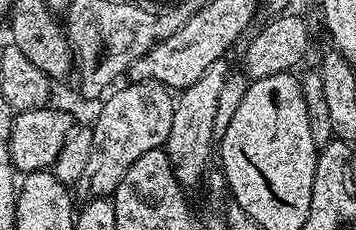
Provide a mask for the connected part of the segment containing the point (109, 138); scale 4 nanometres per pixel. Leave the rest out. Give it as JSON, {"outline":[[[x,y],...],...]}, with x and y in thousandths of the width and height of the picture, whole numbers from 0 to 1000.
{"outline":[[[424,352],[362,357],[357,374],[340,396],[317,391],[278,452],[284,465],[270,500],[270,535],[256,539],[253,683],[230,770],[219,770],[208,804],[216,870],[244,874],[323,852],[343,770],[354,770],[354,748],[365,739],[365,717],[376,717],[376,700],[388,700],[399,665],[452,652],[472,617],[494,470],[486,400],[458,361]]]}

